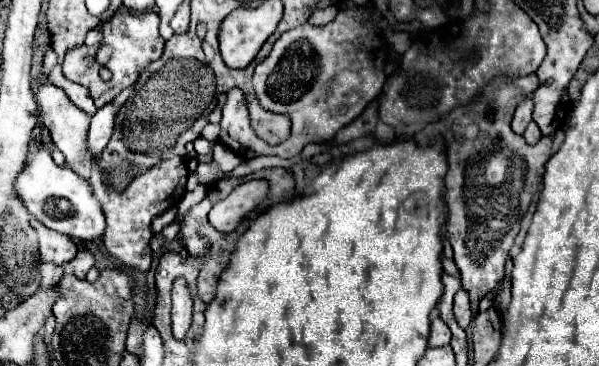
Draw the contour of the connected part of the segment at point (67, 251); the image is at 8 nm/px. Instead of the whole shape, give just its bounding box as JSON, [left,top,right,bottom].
[31,220,77,264]

